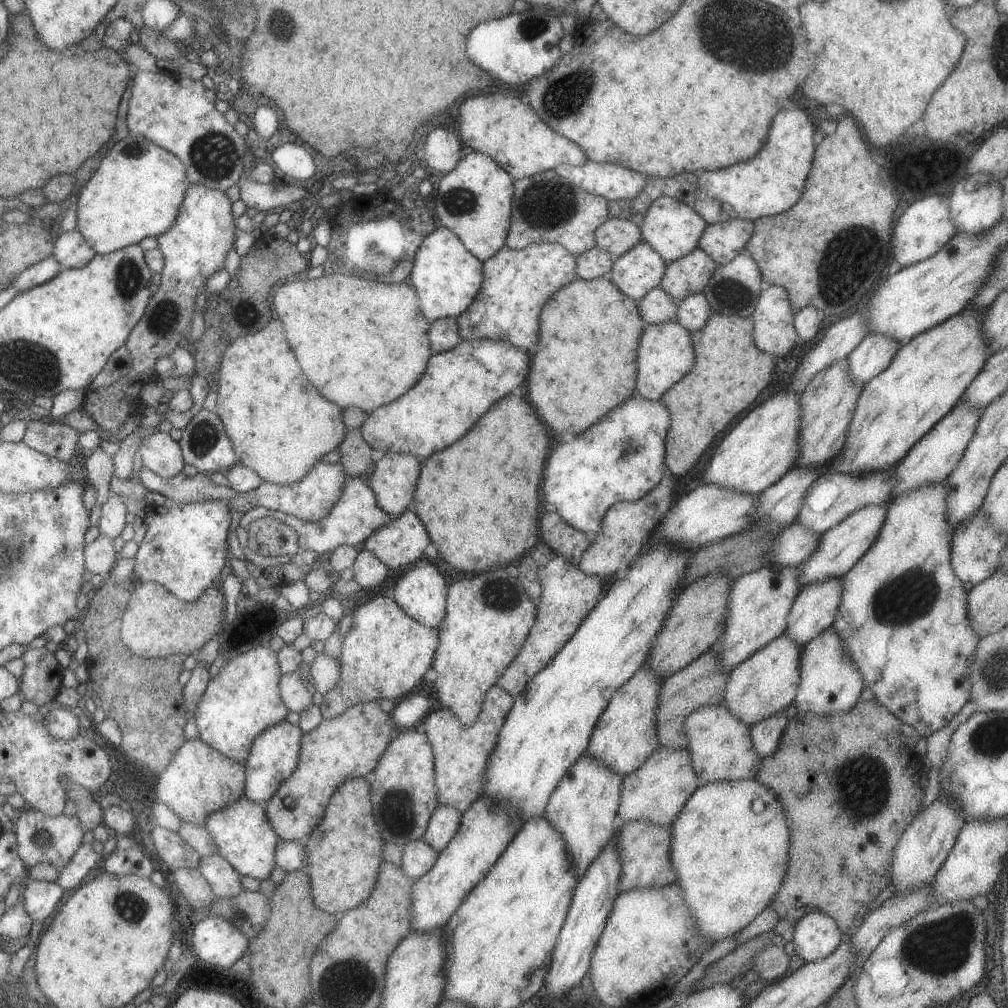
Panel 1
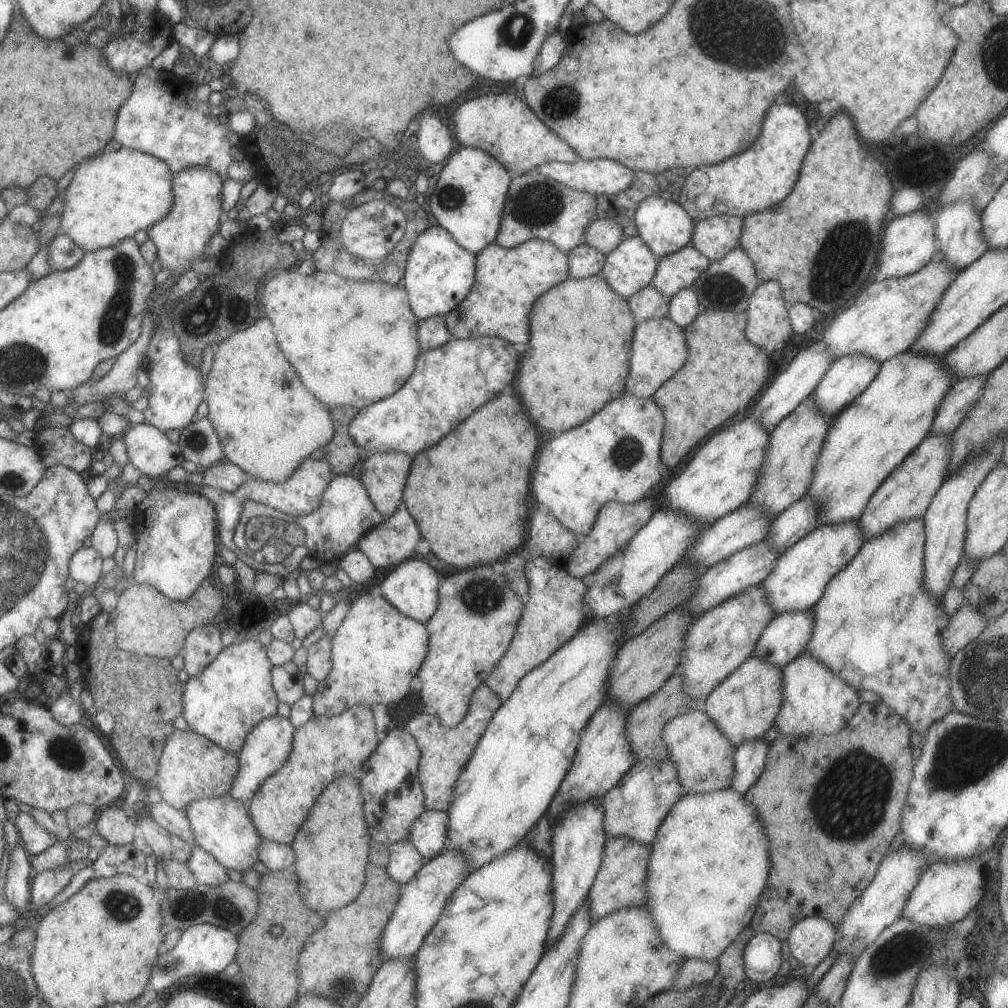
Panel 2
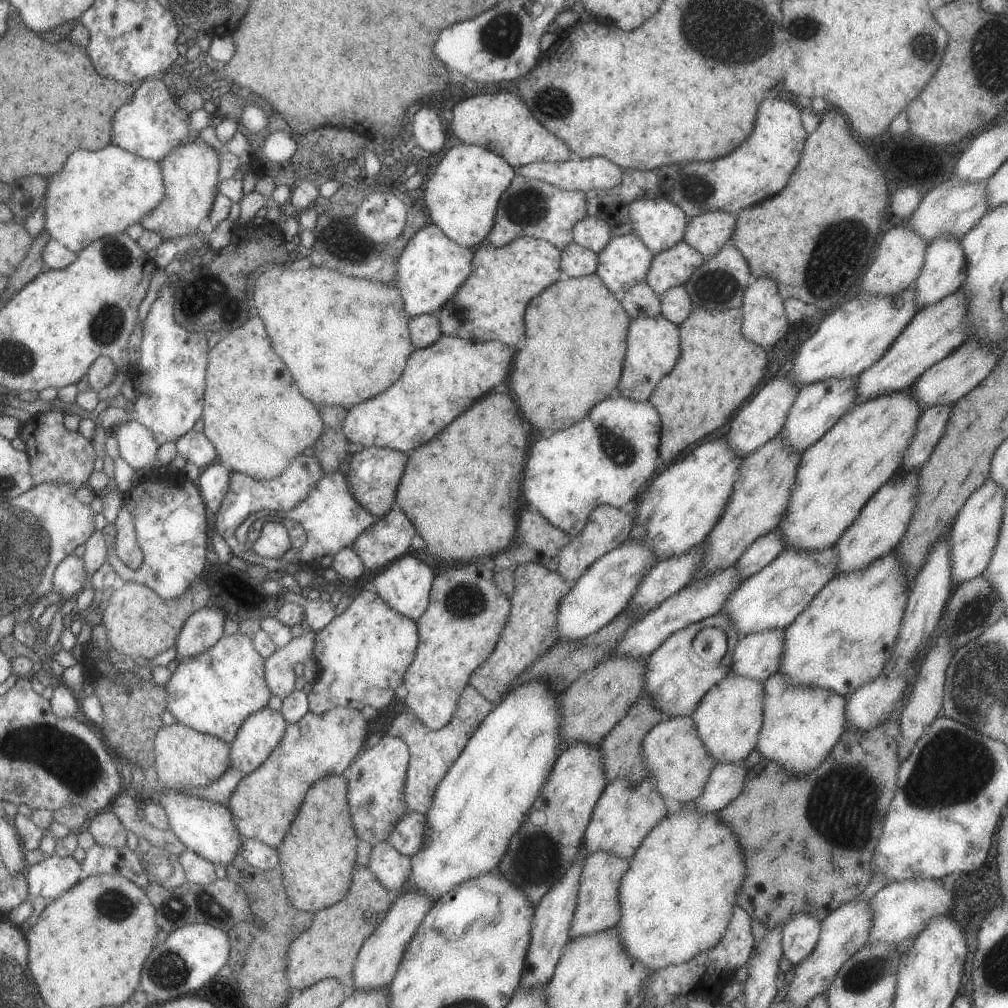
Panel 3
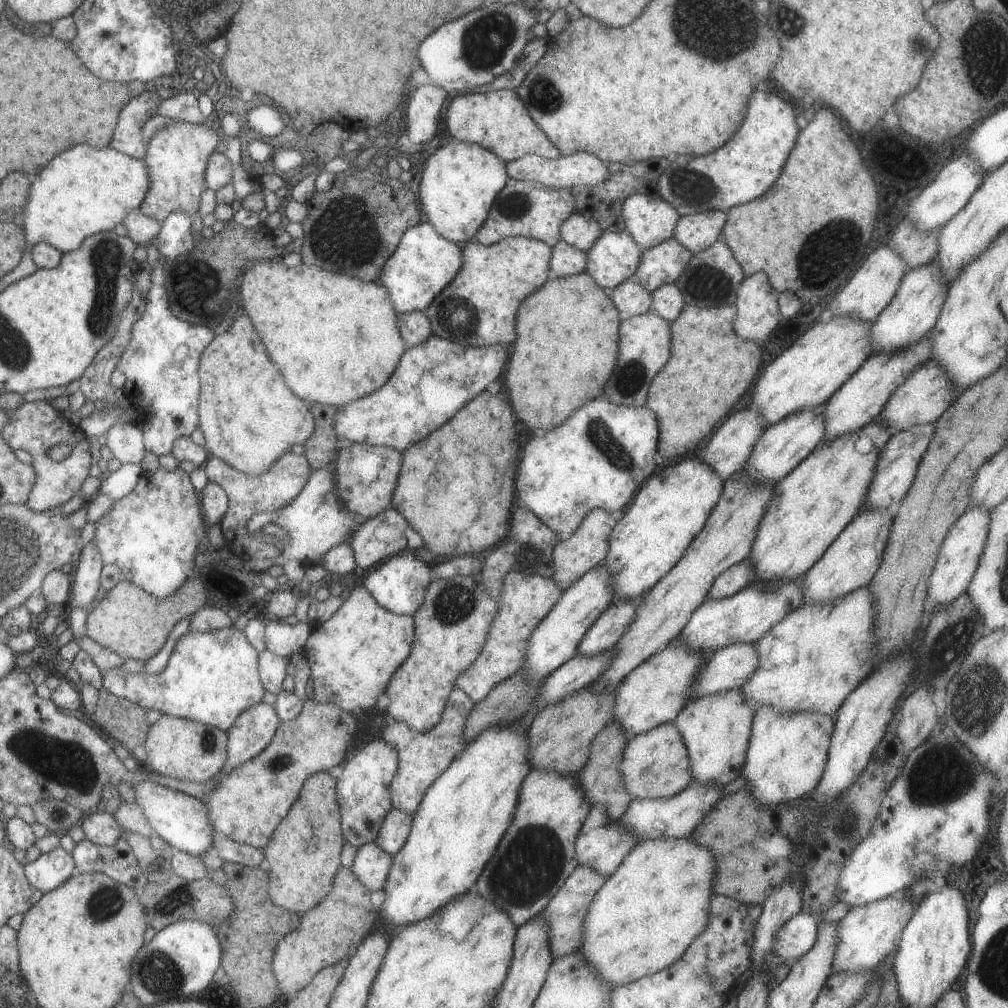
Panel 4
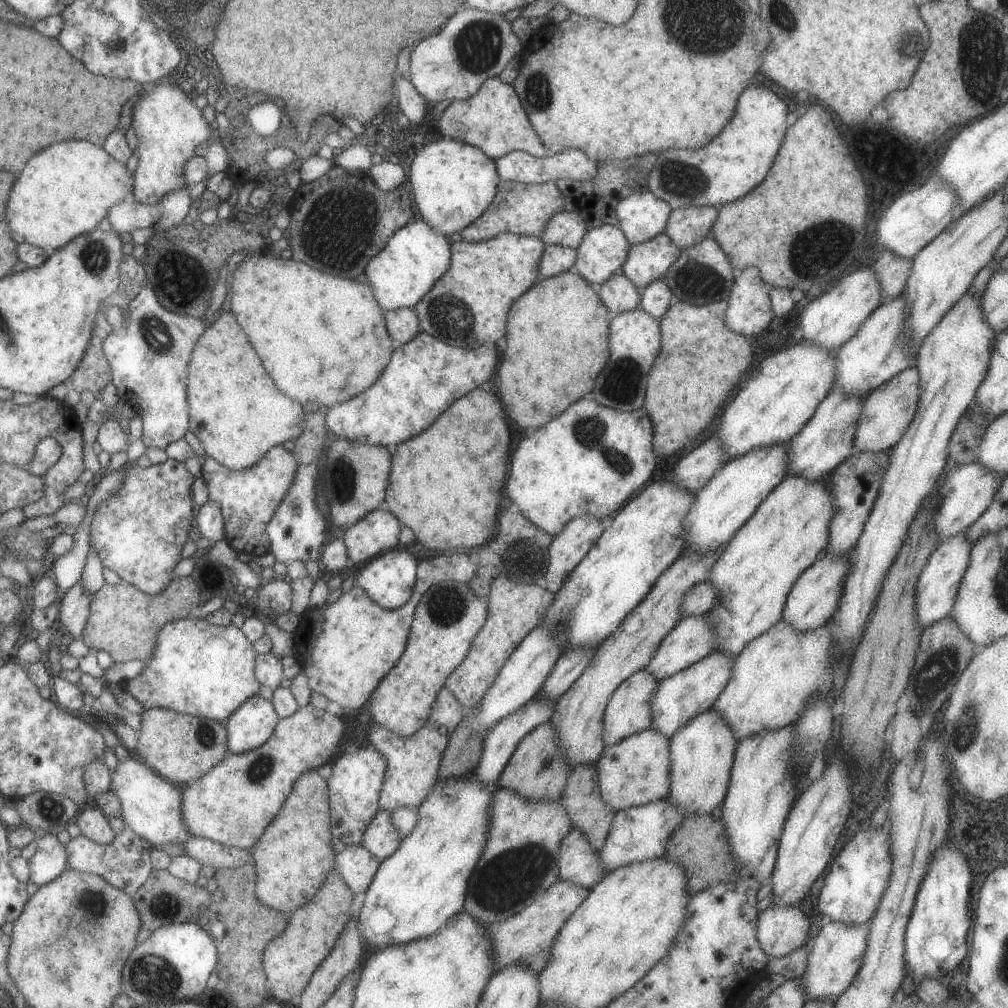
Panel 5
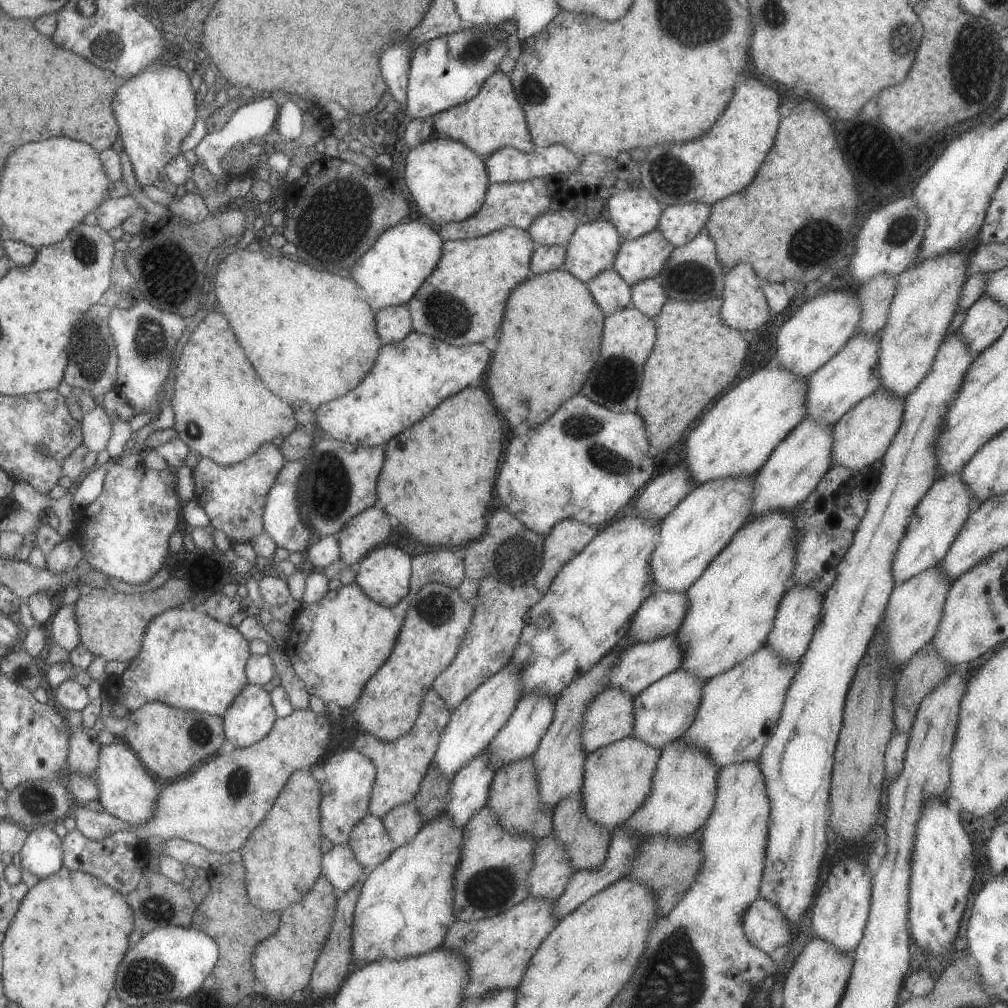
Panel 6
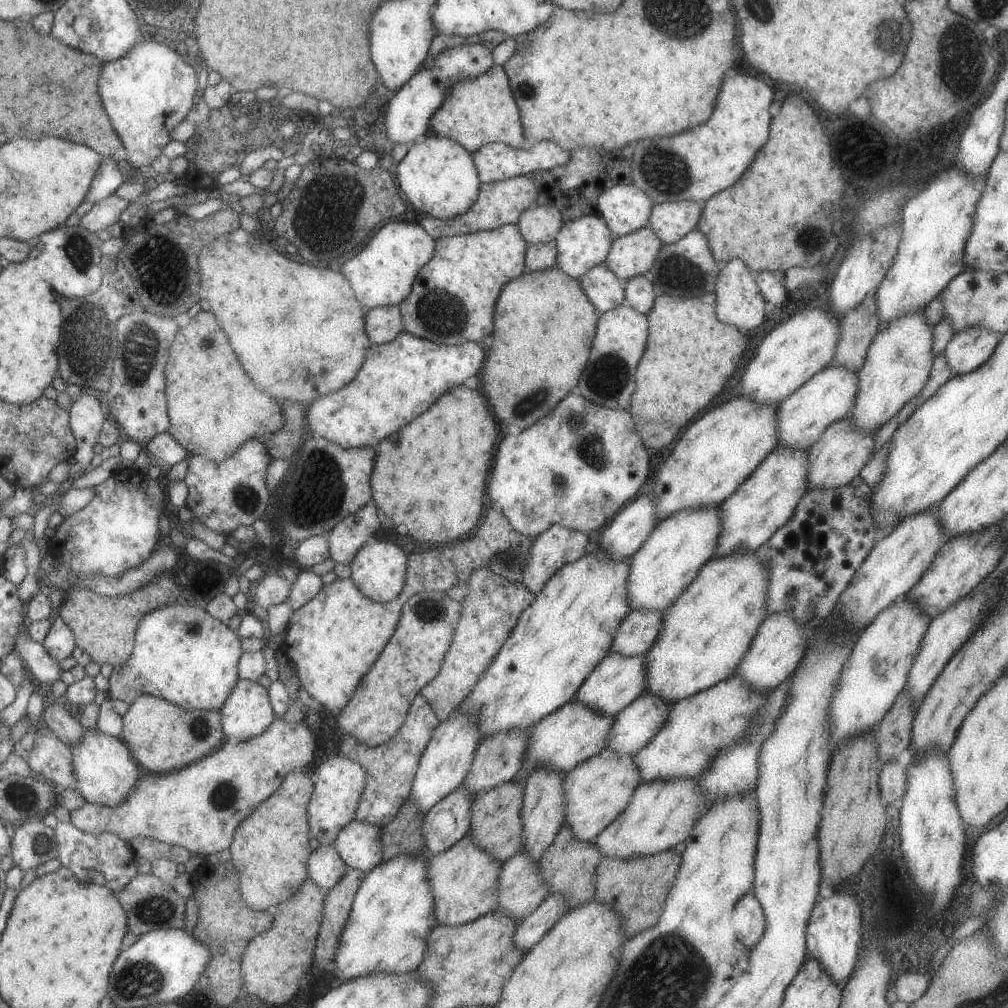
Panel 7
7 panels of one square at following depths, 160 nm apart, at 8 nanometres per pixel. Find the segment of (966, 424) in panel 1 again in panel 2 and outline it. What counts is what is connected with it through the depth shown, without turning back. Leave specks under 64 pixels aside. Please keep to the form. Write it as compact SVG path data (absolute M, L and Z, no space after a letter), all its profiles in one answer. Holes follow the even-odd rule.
M927 433L925 438L899 463L872 492L859 522L864 539L870 539L892 524L907 521L911 517L925 514L937 489L948 474L948 457L952 448L951 435L945 433Z

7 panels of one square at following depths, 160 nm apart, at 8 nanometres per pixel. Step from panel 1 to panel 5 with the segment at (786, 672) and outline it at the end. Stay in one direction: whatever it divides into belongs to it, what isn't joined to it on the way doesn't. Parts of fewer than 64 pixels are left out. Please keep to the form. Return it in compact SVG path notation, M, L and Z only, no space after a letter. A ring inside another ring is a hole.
M707 709L697 713L669 738L670 787L668 801L684 810L684 816L710 814L712 808L722 802L727 792L730 770L736 751L735 735L727 721Z

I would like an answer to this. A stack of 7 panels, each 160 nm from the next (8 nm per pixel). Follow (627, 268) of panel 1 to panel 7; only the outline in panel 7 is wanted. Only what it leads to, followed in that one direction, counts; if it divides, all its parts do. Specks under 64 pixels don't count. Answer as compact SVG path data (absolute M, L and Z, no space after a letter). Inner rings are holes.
M598 214L585 215L572 221L565 221L553 240L556 246L556 264L571 278L579 278L591 267L604 264L615 237L615 234L608 229L605 221Z

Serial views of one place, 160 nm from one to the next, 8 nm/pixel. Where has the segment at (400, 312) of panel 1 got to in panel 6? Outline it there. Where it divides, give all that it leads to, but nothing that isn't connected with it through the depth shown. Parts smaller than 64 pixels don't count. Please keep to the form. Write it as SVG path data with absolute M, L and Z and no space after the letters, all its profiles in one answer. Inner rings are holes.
M230 250L222 252L216 263L213 265L213 286L215 286L215 298L217 298L217 308L225 314L233 334L237 336L247 360L251 362L251 366L255 368L255 372L259 374L259 378L263 380L263 384L267 386L267 390L271 390L277 396L283 396L287 402L309 402L313 406L319 406L327 400L339 398L347 394L353 387L356 387L367 376L375 362L378 350L383 343L376 333L376 324L374 319L374 311L367 304L364 290L356 284L354 280L349 278L341 278L335 274L325 274L325 272L313 272L307 264L301 262L293 262L285 256L273 256L273 254L265 254L265 252L243 250Z

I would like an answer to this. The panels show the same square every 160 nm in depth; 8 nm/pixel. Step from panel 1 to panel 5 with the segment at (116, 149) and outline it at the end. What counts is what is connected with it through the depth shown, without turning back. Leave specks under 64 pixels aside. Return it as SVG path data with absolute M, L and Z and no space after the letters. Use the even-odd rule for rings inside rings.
M73 140L73 142L57 142L57 144L51 144L49 148L45 148L45 150L39 152L39 154L35 154L35 156L27 162L27 166L22 168L20 175L16 177L11 187L11 192L6 202L4 220L7 221L12 240L16 243L29 243L30 245L42 248L46 251L54 251L55 249L63 248L72 238L97 228L99 221L107 216L110 206L121 202L125 198L133 198L132 190L134 180L132 174L133 173L125 167L125 163L116 161L112 156L109 156L102 147L97 148L97 146L89 144L89 142L77 142L77 140Z

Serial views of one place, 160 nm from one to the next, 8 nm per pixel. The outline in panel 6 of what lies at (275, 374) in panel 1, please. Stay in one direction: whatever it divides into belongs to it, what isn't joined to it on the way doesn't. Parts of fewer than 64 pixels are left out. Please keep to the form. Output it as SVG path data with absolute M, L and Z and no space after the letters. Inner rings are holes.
M209 312L187 338L177 362L173 387L172 427L178 439L198 457L210 458L222 467L245 460L264 442L277 436L286 438L296 425L291 406L259 382L259 376L219 312Z

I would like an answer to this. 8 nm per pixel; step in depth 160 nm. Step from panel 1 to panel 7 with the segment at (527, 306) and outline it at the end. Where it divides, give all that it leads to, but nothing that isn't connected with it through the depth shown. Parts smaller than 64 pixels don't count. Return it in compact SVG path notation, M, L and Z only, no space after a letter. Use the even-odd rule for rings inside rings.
M510 224L500 226L490 231L477 231L464 235L434 239L434 253L432 254L431 260L417 271L416 281L413 283L411 292L407 295L407 298L403 299L401 304L398 304L403 330L407 333L414 334L416 337L421 337L422 339L443 345L463 344L463 342L469 342L469 340L479 342L483 336L491 334L491 330L493 330L493 306L495 306L495 300L497 300L497 296L499 296L499 290L501 290L509 280L513 280L513 278L517 278L519 275L529 271L524 265L524 254L527 245L524 238L520 235L517 225Z

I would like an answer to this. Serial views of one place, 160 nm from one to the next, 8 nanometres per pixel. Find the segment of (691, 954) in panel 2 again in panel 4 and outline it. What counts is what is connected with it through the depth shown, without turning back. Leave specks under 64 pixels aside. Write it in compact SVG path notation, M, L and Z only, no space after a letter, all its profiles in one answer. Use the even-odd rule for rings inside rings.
M691 836L639 841L594 894L583 922L584 939L577 951L600 979L615 987L679 961L684 950L705 930L708 923L709 897L712 895L715 873L714 854Z

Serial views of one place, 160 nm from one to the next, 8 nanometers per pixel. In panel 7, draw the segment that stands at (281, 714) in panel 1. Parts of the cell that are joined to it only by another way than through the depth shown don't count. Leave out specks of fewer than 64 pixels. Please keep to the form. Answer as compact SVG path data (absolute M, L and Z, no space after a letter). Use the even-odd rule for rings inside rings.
M181 601L165 605L139 619L131 656L113 667L106 696L110 700L123 700L130 705L138 696L153 695L187 710L218 711L239 679L237 665L242 652L238 634L229 629L226 623L215 620L204 608Z

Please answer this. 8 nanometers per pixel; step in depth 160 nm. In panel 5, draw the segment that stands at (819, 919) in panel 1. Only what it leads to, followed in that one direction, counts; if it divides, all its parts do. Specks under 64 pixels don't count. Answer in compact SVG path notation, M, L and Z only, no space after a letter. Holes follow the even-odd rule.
M769 907L756 917L756 937L768 957L782 957L803 949L807 918L795 907Z

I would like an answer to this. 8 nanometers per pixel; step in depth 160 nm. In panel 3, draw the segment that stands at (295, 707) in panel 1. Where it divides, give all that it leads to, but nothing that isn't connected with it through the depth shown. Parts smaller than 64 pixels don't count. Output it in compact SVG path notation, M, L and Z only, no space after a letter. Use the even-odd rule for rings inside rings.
M305 628L297 638L292 638L284 647L278 647L264 660L264 679L271 695L284 699L294 691L295 664L302 663L311 655L314 647L314 632Z

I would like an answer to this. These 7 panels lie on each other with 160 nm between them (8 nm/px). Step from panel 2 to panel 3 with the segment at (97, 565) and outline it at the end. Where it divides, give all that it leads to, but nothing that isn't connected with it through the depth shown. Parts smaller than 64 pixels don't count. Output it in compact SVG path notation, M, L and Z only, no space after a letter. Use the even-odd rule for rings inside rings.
M69 553L55 567L52 591L61 594L62 601L73 599L88 586L90 574L84 569L83 559Z

